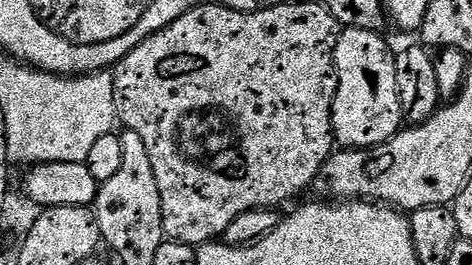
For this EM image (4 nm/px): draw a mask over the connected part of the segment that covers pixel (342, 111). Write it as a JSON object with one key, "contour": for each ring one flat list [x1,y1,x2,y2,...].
{"contour":[[344,28,337,39,337,47,335,48,337,91,333,99,331,122,336,142,343,149,371,149,375,145,383,145,391,137,394,137,400,129,404,128,405,122,399,84,397,83,395,53,387,46,387,41,383,36,382,32,374,33,364,29]]}

